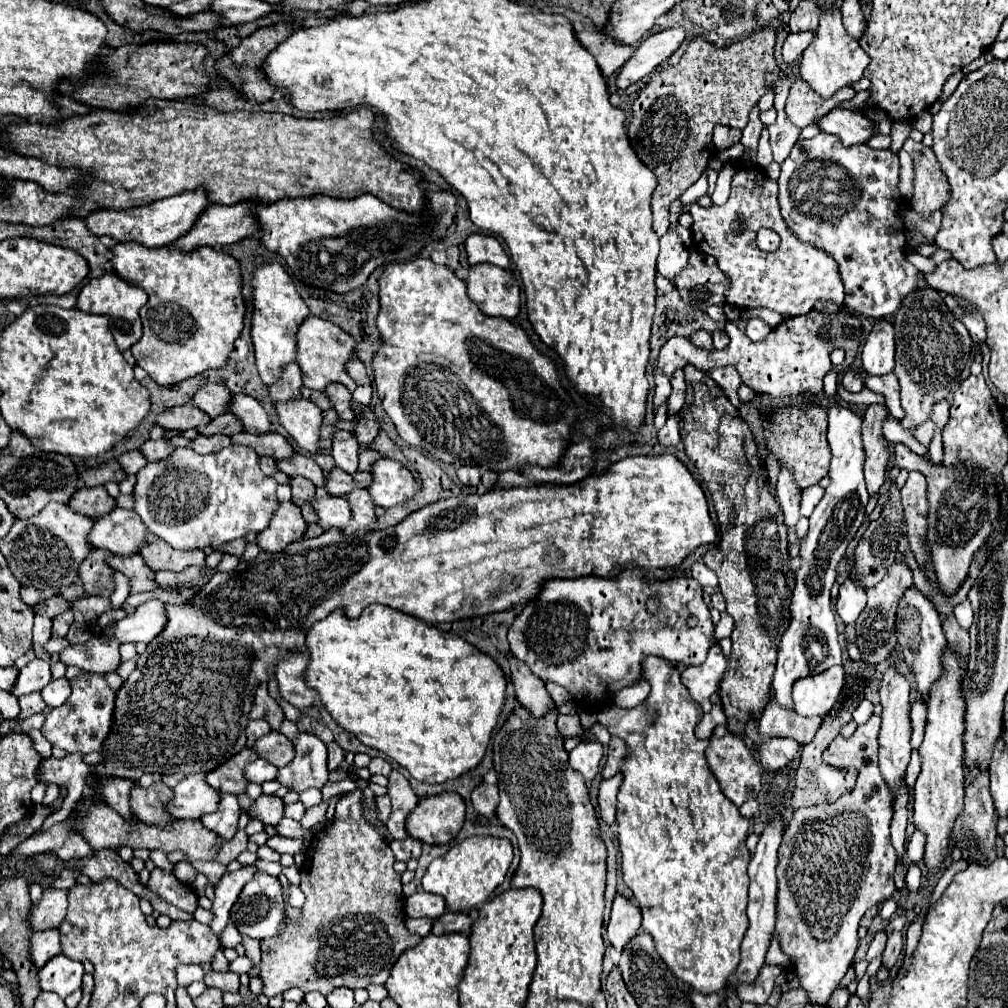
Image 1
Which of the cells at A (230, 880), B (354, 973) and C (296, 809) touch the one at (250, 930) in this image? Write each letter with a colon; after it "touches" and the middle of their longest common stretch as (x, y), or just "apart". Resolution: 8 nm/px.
A: touches (239, 894)
B: touches (282, 931)
C: apart

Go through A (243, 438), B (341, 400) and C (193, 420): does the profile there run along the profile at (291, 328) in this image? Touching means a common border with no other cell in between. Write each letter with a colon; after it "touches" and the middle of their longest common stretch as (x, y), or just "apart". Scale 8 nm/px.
A: apart
B: apart
C: apart

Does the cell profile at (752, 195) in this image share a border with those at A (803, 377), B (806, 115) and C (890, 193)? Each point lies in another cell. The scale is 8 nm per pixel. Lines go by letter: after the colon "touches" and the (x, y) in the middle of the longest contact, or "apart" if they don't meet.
A: touches (799, 314)
B: apart
C: touches (810, 244)

